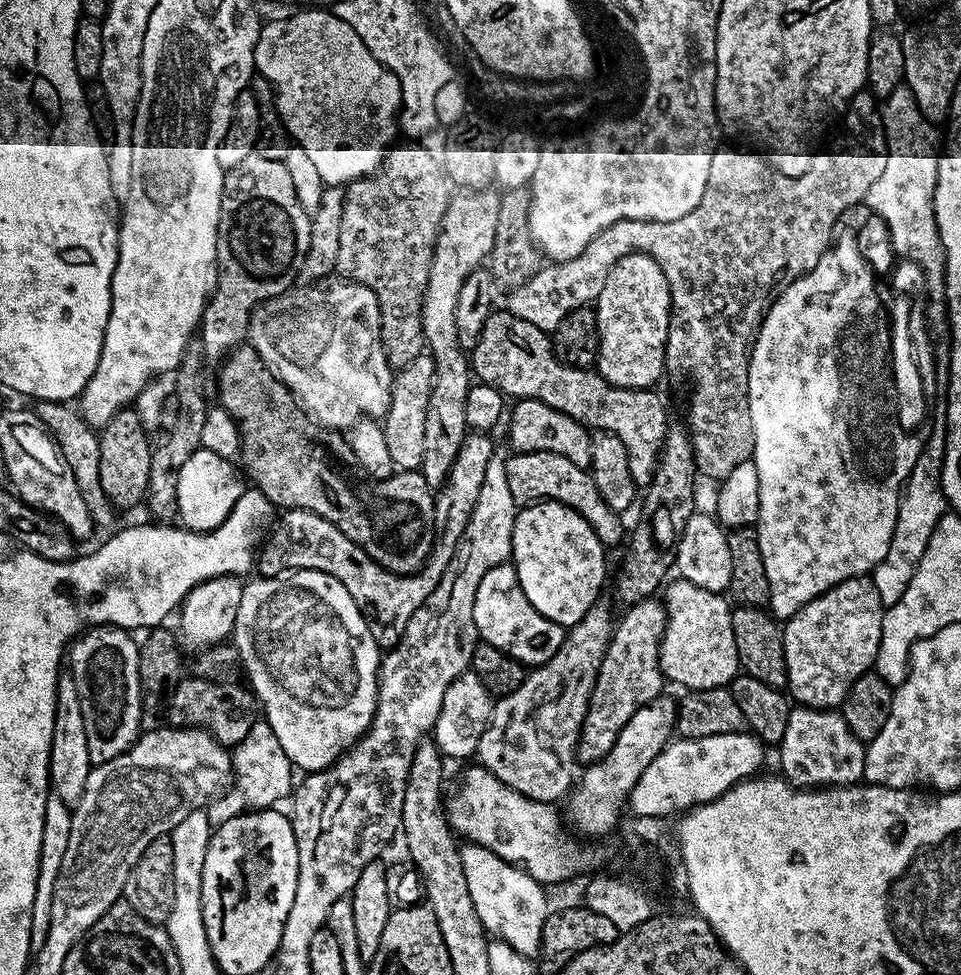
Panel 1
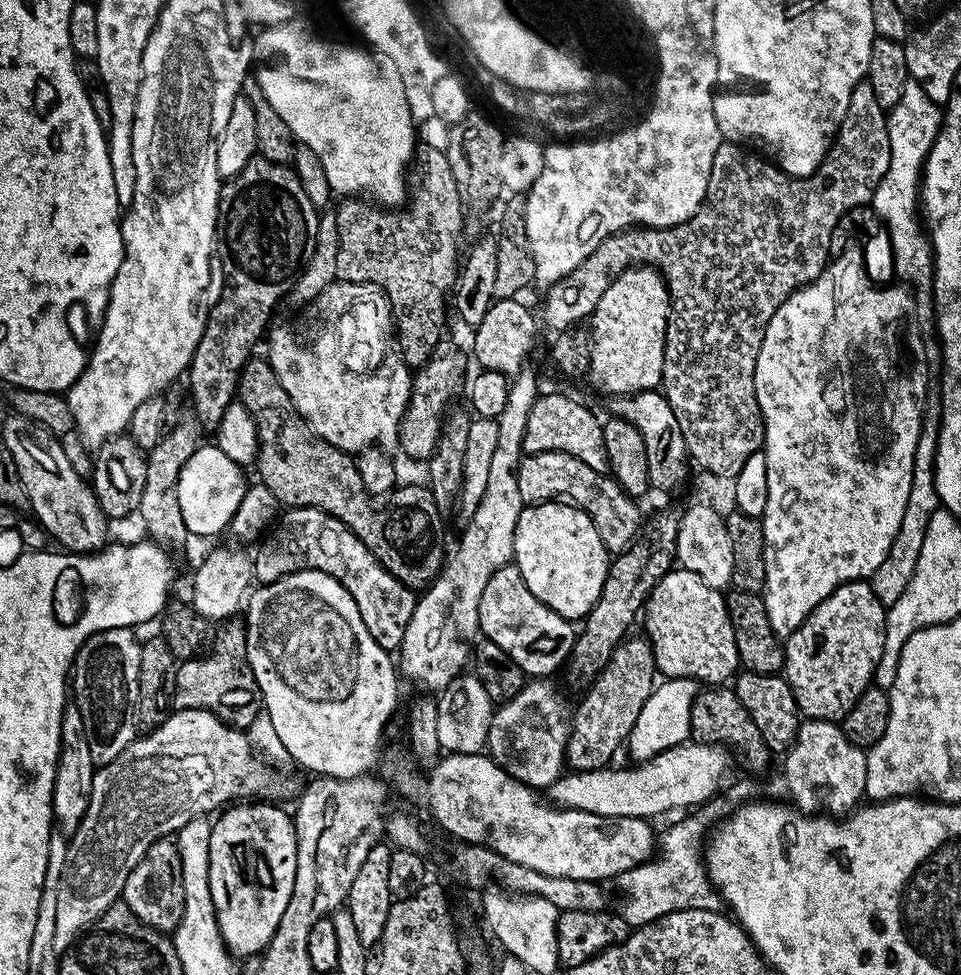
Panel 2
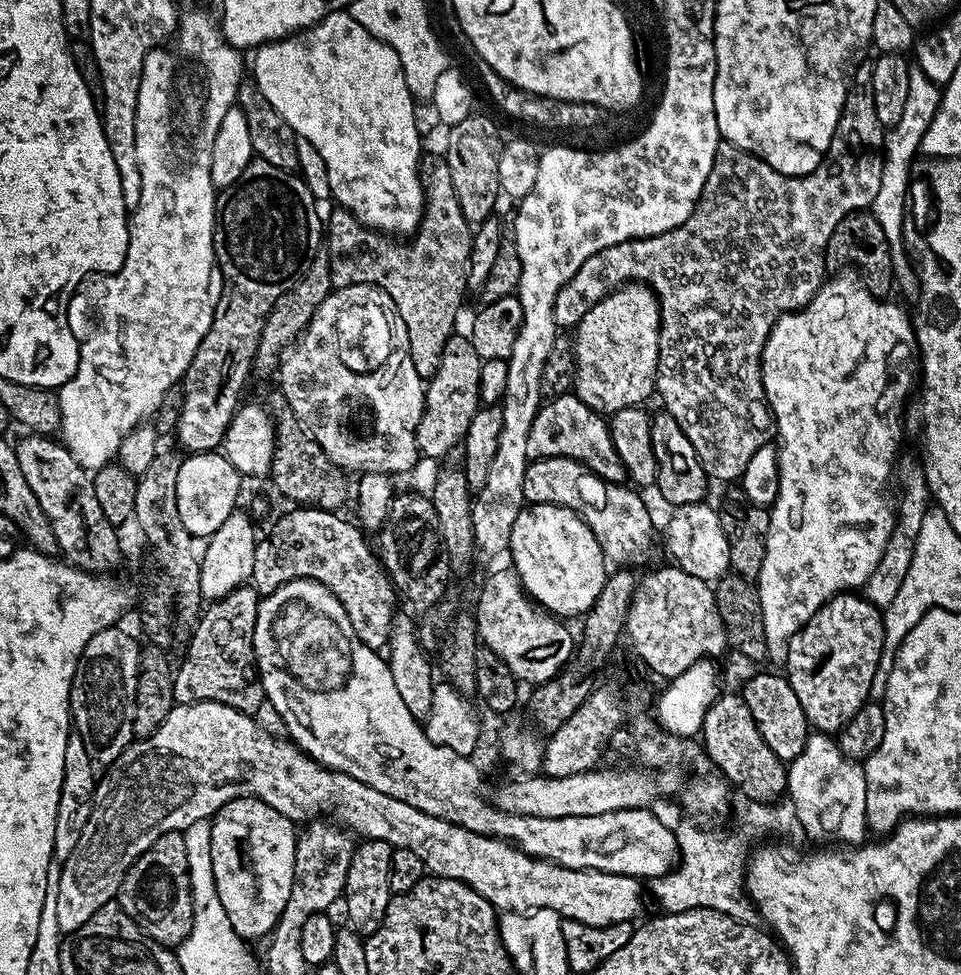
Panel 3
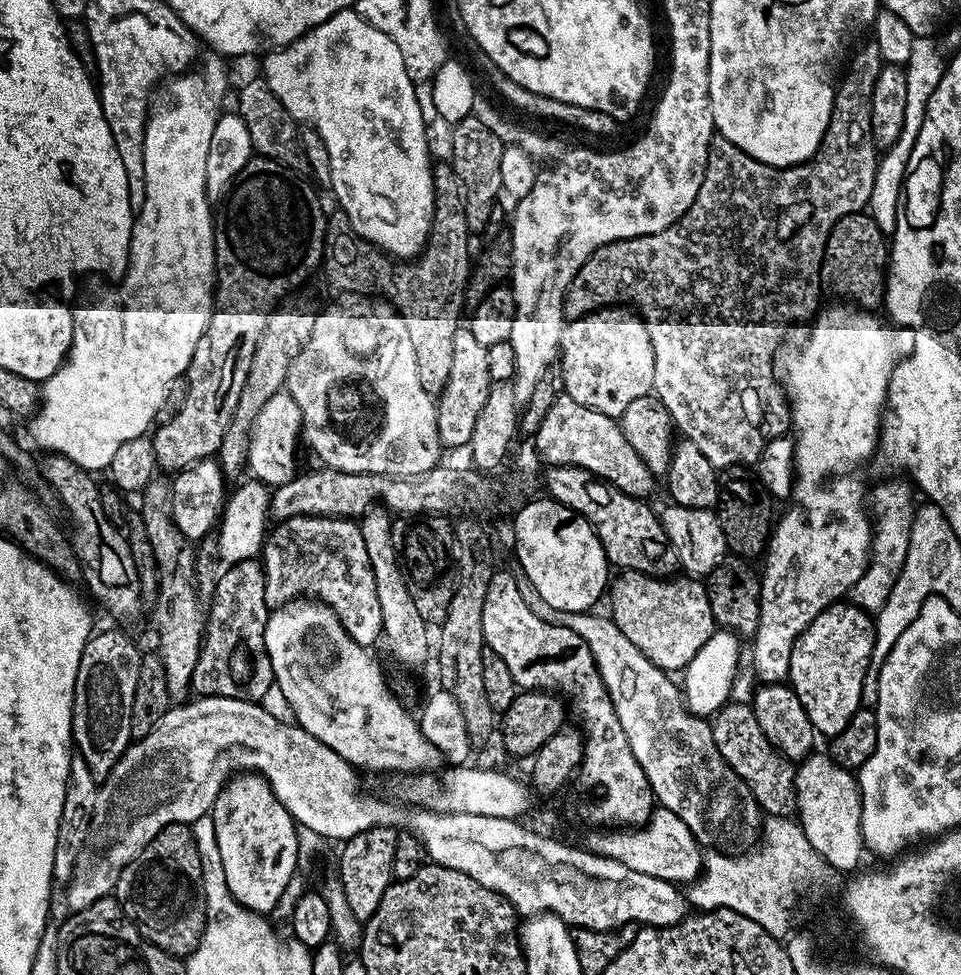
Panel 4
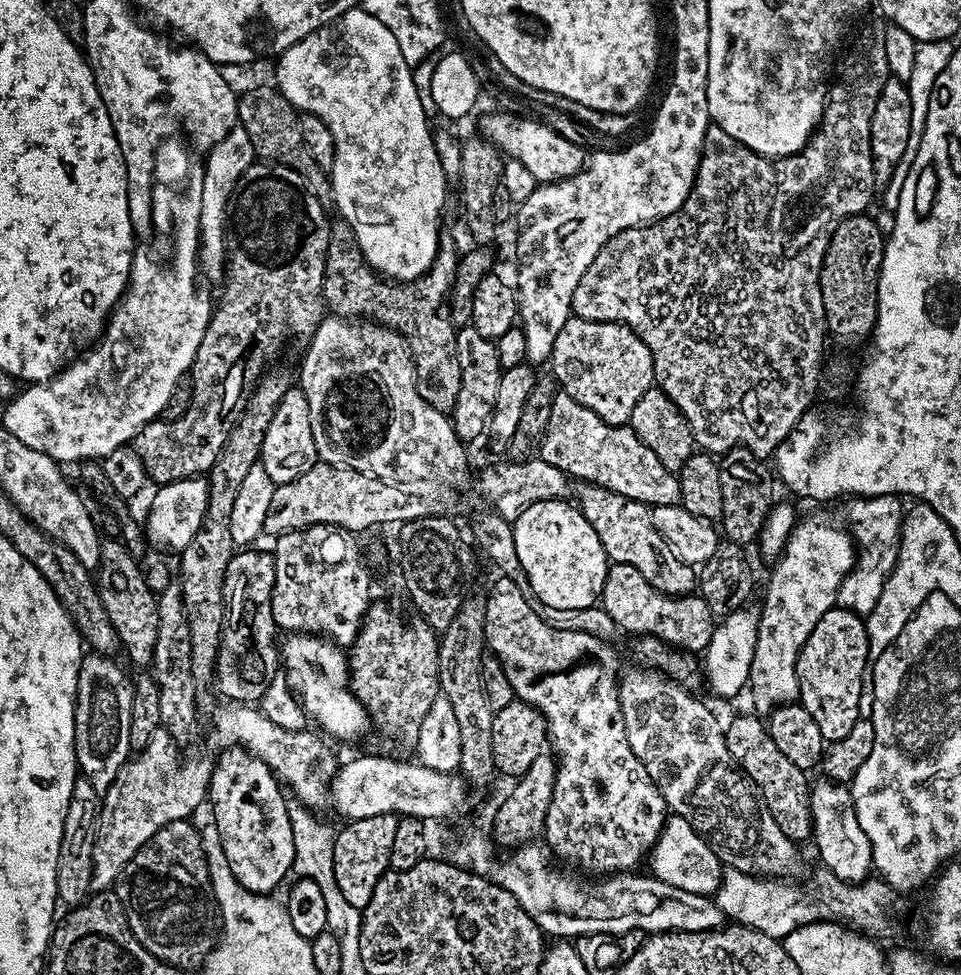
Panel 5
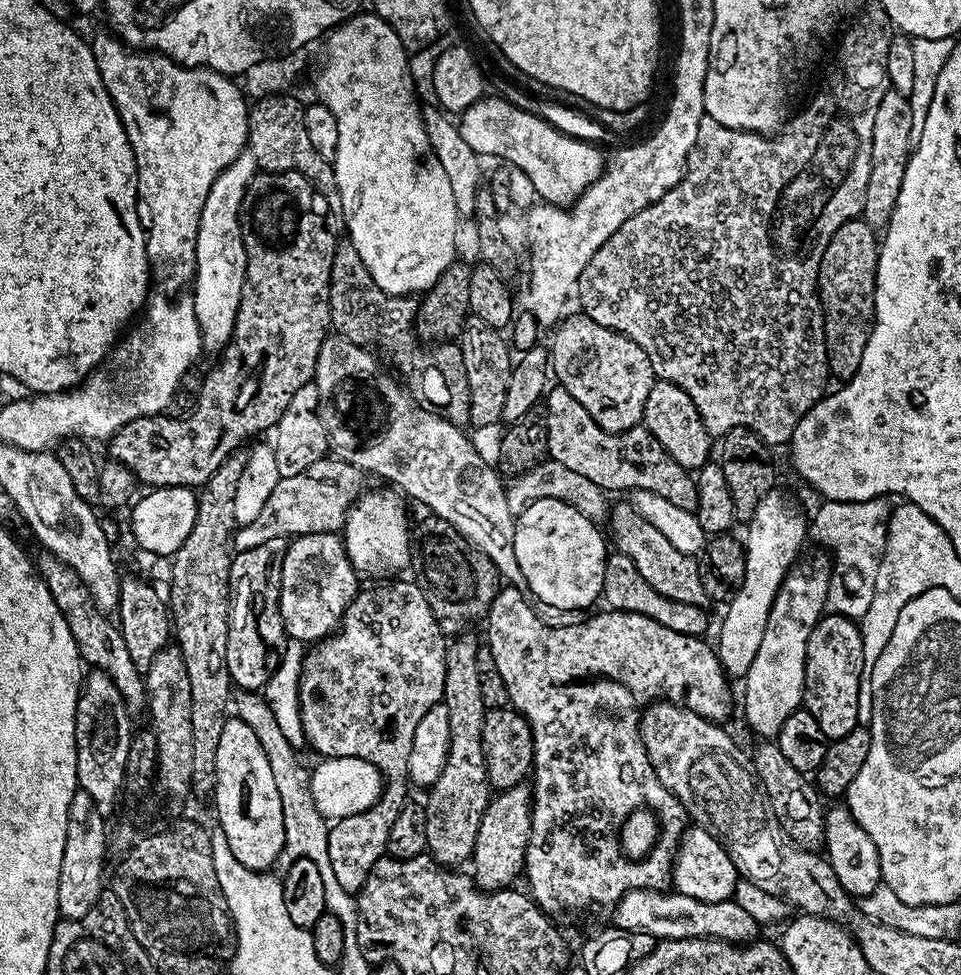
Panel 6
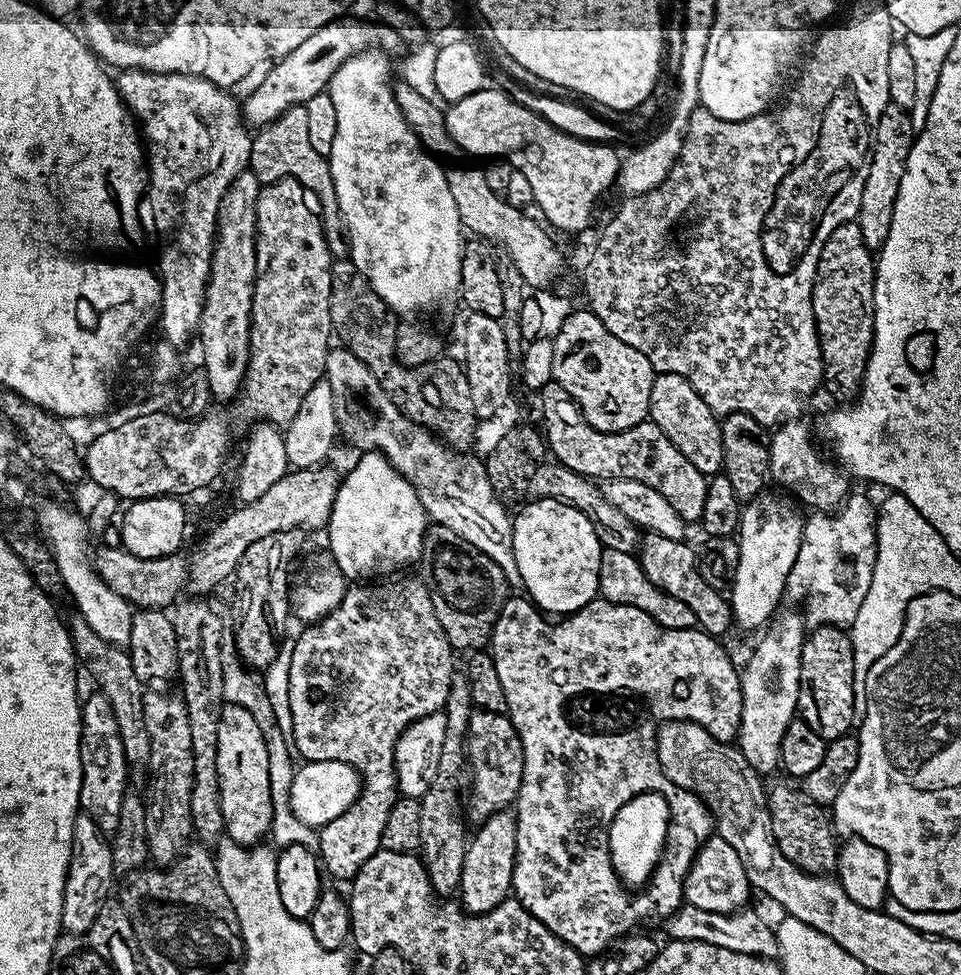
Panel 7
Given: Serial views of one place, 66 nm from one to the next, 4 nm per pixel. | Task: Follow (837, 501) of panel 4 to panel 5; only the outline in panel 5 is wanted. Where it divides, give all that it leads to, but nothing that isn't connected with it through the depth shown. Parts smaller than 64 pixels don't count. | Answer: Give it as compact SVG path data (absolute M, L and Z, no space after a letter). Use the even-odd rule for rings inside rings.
M808 516L799 521L784 550L771 566L772 573L768 576L768 589L764 592L764 606L760 611L757 645L754 648L753 665L750 666L748 684L752 696L756 699L755 711L768 714L785 704L791 704L799 697L800 683L796 673L796 663L800 657L806 638L810 638L810 630L818 626L818 618L837 607L836 595L846 578L846 574L856 564L856 545L843 527L835 528L824 516Z

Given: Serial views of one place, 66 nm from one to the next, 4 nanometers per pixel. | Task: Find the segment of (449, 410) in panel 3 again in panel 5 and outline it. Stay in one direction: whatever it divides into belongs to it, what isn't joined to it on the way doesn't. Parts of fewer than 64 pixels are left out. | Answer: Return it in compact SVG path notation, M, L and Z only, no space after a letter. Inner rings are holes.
M464 326L457 331L456 349L460 352L460 364L463 366L462 382L458 390L458 402L452 407L450 419L456 429L456 437L461 442L476 440L485 435L488 420L496 409L498 398L498 382L500 381L501 366L500 352L493 341L487 340L478 330Z

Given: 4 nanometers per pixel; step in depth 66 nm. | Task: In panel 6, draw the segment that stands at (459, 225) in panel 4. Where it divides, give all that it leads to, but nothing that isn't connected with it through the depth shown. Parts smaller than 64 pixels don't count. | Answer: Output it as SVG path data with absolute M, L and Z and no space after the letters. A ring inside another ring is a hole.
M347 242L337 243L334 258L330 266L330 318L331 331L343 340L349 340L361 346L381 344L384 348L392 348L392 356L400 363L399 375L404 375L403 383L406 391L419 408L424 408L430 414L442 418L446 422L457 426L467 425L470 420L470 386L464 365L464 349L459 343L445 342L425 346L415 339L407 340L404 336L412 336L416 322L417 301L412 296L391 296L383 292L370 278L370 274L362 266L362 260L354 250L354 246Z

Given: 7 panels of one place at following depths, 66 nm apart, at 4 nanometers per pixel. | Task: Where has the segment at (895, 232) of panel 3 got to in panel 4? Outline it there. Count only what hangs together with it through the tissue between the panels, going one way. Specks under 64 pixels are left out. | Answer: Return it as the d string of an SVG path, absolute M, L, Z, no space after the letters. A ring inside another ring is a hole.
M917 36L914 50L910 50L910 62L904 68L906 74L906 122L902 139L883 153L882 159L876 165L876 181L874 190L868 199L867 211L876 220L876 225L885 234L890 234L896 228L896 216L900 212L900 201L904 191L904 177L908 175L910 154L916 145L918 134L922 130L924 116L928 112L928 103L942 78L945 65L940 64L940 56L936 53L935 39Z

